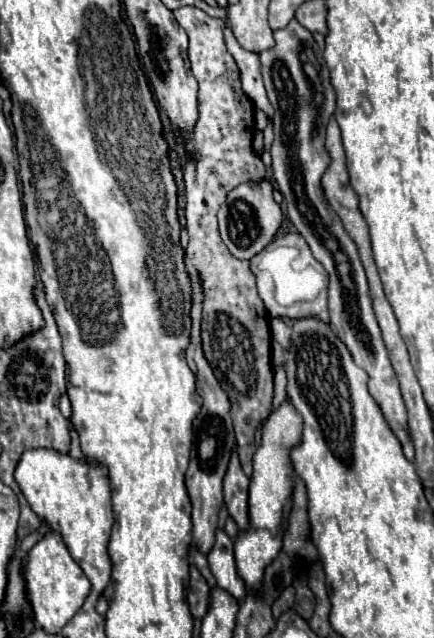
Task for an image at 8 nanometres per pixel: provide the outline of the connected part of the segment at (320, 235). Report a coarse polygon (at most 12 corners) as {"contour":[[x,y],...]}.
{"contour":[[297,19],[259,53],[273,175],[329,273],[331,329],[415,451],[357,245],[321,189],[335,89]]}

